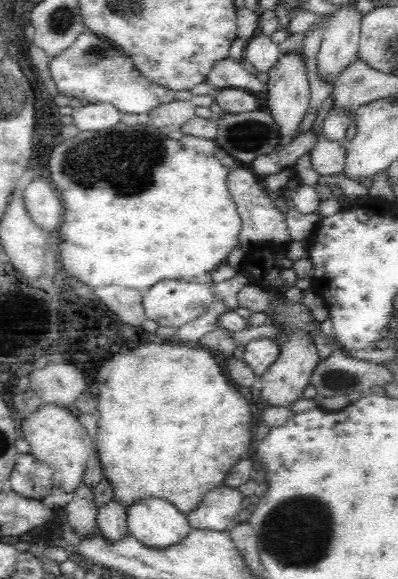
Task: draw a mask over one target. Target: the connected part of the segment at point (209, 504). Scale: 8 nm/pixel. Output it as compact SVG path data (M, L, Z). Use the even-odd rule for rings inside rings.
M223 484L208 492L200 505L186 517L190 527L194 529L229 530L234 523L234 517L241 511L243 494L237 488L230 488Z

